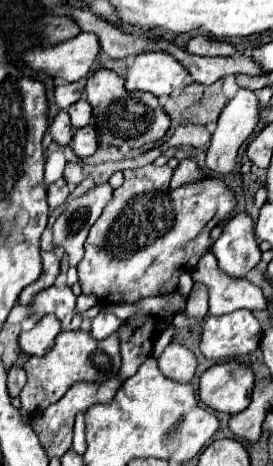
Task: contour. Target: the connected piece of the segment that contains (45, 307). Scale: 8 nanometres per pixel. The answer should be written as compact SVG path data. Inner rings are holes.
M67 284L49 286L49 288L41 290L39 294L35 294L31 306L35 308L35 314L29 316L29 320L33 324L39 322L45 314L55 314L63 322L63 328L69 330L71 318L75 314L75 294L71 292L71 288Z

